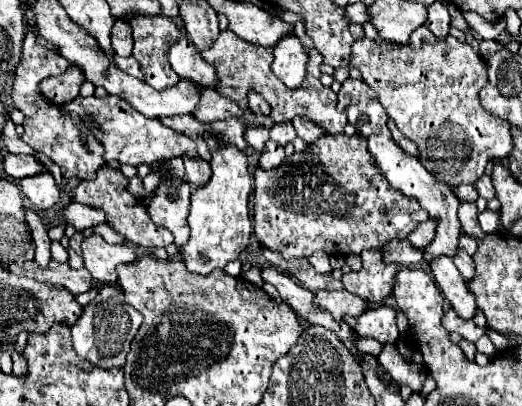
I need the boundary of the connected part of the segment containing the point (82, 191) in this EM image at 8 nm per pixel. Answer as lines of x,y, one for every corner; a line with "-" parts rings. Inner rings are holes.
103,166
97,172
95,180
85,180
85,182
81,182
75,188
75,200
81,202
81,204
87,204
91,208
103,210
107,214
107,224
111,228
115,228
119,234
123,234
125,240
135,244
135,246
143,246
143,248
157,248
157,246
161,246
161,248
167,248
169,244
173,244
171,232
167,232
167,228
159,228
147,216
147,208
145,208
143,200
135,200
127,192
127,184
129,184
129,180
119,170

